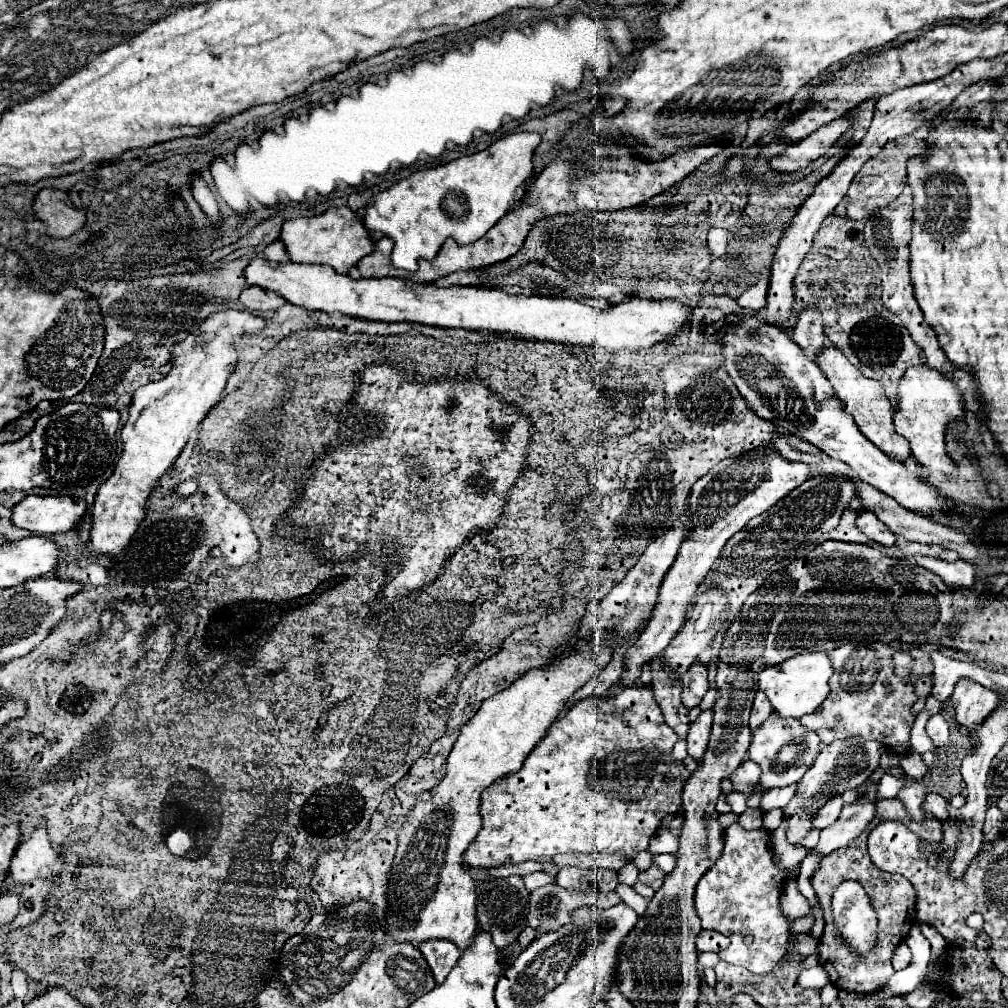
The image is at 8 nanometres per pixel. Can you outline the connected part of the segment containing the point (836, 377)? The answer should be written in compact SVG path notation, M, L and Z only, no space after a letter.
M835 346L823 348L815 362L819 364L819 368L827 376L827 380L833 384L833 388L835 388L835 392L837 392L843 408L845 408L845 412L849 412L855 418L855 424L859 426L863 436L867 440L871 440L873 444L877 444L877 448L881 448L881 452L885 452L891 460L905 462L911 456L909 442L903 436L899 436L895 432L895 428L893 428L893 412L895 410L893 410L891 402L887 400L881 384L877 380L865 378L853 364L849 364L849 360Z

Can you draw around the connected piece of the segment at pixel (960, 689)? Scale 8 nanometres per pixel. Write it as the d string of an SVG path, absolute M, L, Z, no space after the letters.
M963 678L957 682L951 696L951 706L955 708L955 722L973 732L981 720L985 720L999 704L1001 694L983 688L981 684Z

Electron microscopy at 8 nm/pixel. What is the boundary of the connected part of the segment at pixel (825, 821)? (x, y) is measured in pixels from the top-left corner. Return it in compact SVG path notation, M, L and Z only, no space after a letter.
M841 796L829 798L829 802L811 818L811 828L815 828L815 830L829 828L833 822L837 822L841 808L843 808L843 798Z

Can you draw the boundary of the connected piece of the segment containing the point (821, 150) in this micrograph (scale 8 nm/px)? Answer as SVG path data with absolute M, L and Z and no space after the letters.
M837 118L819 130L811 132L807 138L787 146L787 150L775 158L769 160L769 168L779 174L795 174L807 168L809 162L825 156L825 150L839 142L845 130L851 128L849 118Z

